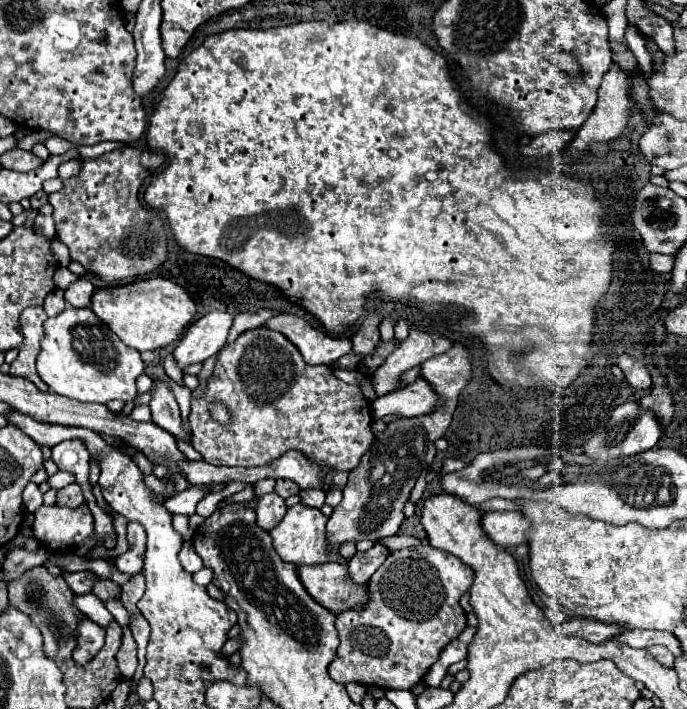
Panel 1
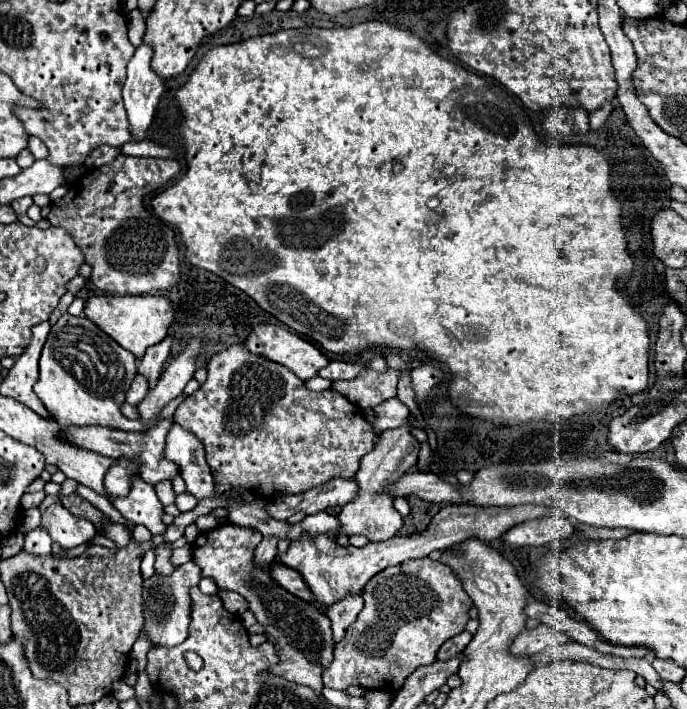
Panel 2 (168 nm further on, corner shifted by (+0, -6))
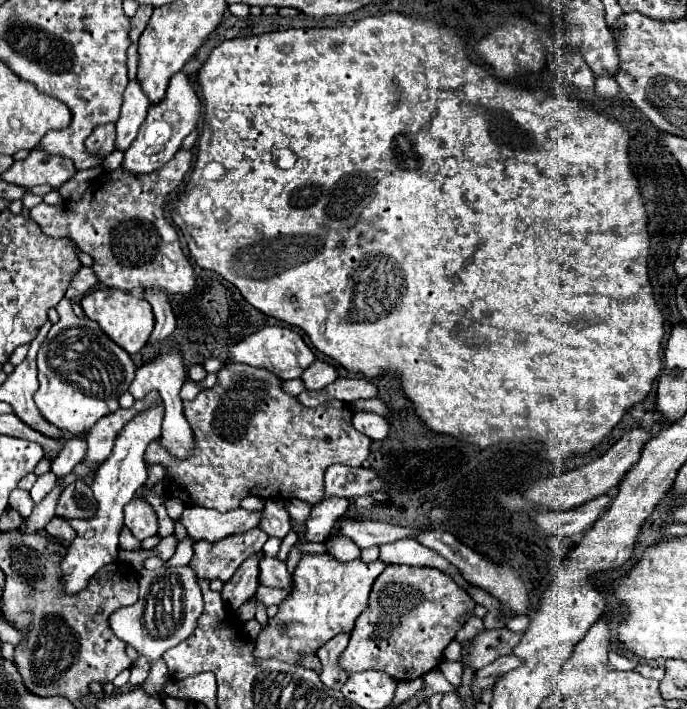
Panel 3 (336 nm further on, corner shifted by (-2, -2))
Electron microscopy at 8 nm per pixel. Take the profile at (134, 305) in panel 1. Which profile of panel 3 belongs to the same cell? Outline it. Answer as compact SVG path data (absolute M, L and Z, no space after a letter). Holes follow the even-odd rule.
M96 289L92 293L88 293L84 299L82 299L82 309L86 313L86 317L90 317L92 321L96 321L102 331L112 339L116 341L124 351L128 351L130 355L138 353L146 343L148 343L148 337L154 329L154 313L152 313L152 307L146 299L140 299L132 293L124 293L120 289Z

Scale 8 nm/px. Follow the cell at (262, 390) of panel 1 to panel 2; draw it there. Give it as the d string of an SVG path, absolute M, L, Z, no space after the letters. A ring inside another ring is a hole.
M234 345L216 353L208 365L208 379L174 411L174 421L192 431L206 449L206 459L214 475L214 491L226 493L234 487L260 491L270 501L282 495L308 491L332 477L354 477L360 459L374 449L376 433L366 421L362 409L336 391L308 391L288 367L250 355L246 347Z

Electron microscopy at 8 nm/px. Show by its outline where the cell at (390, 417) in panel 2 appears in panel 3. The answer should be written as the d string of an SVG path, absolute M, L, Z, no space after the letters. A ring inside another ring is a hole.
M360 411L360 413L356 413L354 419L352 419L352 423L354 423L354 427L356 427L360 433L368 435L372 441L382 441L382 439L386 439L386 435L388 435L388 431L390 431L388 419L382 417L382 415L370 413L370 411Z

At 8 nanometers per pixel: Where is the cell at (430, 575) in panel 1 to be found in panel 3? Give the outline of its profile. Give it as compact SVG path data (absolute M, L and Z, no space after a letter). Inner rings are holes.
M388 565L378 575L370 605L356 619L350 643L338 663L352 677L362 671L382 671L396 681L410 681L426 675L442 661L444 647L458 629L472 617L476 601L454 581L452 575L436 567Z

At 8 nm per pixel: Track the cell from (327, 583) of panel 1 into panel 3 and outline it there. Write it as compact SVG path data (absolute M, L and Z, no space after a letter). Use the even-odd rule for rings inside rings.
M264 557L260 561L260 585L276 587L276 589L290 589L294 587L294 579L286 569L286 563L278 557Z

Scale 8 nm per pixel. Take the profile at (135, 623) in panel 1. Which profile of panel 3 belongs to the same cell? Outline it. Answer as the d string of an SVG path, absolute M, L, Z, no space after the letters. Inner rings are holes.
M134 497L124 507L124 523L132 531L132 535L140 541L154 537L158 533L158 521L156 521L154 509L138 497Z

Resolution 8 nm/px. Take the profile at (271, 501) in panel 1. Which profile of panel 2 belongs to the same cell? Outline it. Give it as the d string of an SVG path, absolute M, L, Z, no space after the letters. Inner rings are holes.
M264 537L260 541L260 545L256 547L256 553L254 553L256 567L268 567L274 561L276 543L278 543L278 539L274 539L274 537Z

